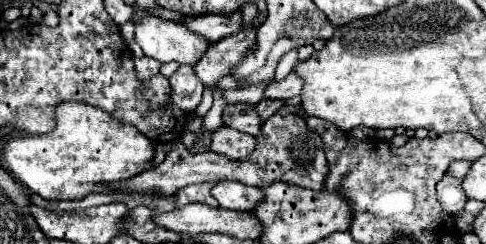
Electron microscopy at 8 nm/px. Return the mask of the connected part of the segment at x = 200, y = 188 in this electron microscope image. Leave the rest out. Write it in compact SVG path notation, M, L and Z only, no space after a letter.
M211 182L185 186L185 188L181 188L181 192L173 194L175 204L179 206L179 204L185 204L185 202L203 202L203 204L209 204L209 206L217 206L217 200L211 196L211 188L213 188Z

